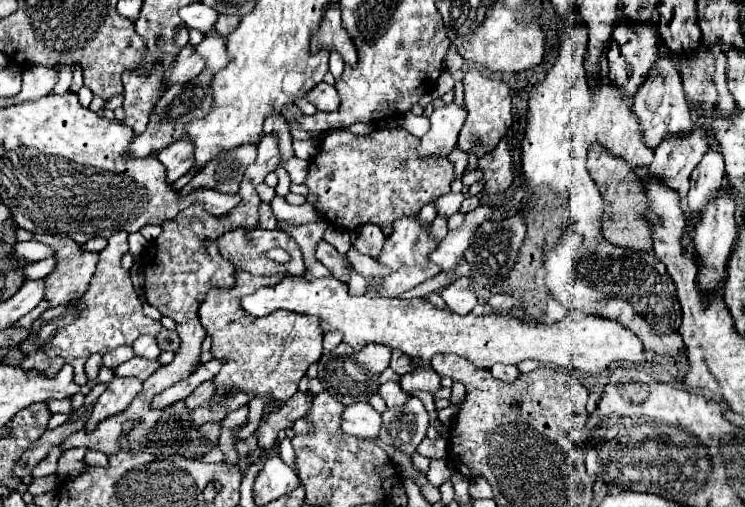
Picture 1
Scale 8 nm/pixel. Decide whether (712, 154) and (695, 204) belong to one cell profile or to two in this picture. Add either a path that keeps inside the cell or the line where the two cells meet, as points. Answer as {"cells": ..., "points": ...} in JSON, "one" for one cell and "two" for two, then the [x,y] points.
{"cells":"one","points":[[707,182]]}

